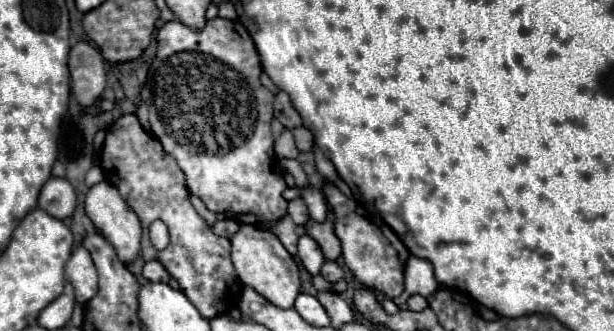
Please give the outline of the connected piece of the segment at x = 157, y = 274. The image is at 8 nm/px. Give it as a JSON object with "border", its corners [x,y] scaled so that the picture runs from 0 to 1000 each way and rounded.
{"border":[[[246,785],[246,792],[239,792],[236,804],[233,804],[233,834],[239,840],[239,846],[246,846],[246,852],[275,852],[275,822],[262,804],[262,792],[259,785]]]}

